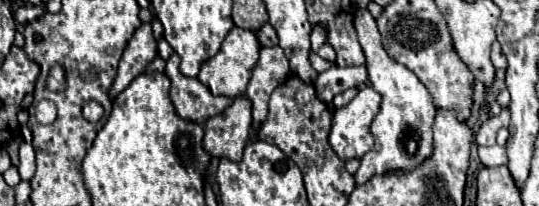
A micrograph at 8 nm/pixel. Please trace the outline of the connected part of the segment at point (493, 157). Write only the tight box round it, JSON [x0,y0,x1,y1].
[478,145,508,167]

